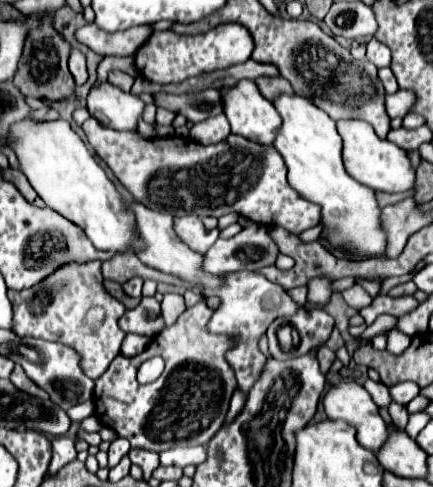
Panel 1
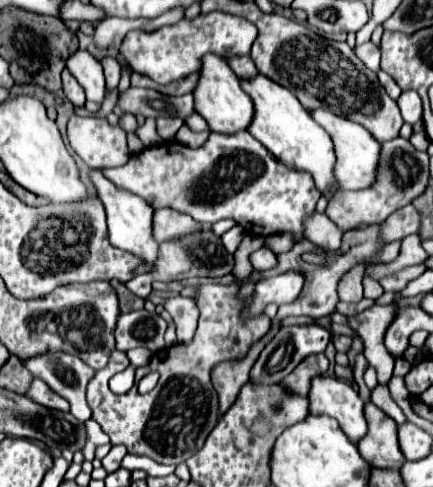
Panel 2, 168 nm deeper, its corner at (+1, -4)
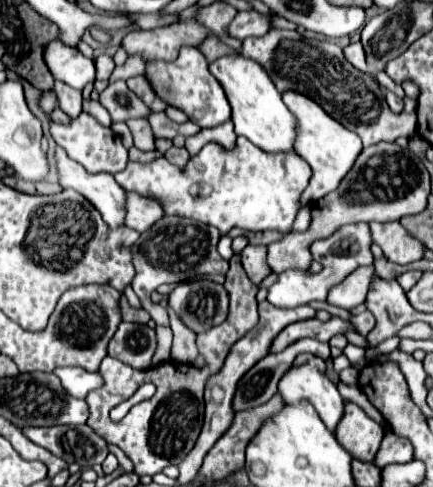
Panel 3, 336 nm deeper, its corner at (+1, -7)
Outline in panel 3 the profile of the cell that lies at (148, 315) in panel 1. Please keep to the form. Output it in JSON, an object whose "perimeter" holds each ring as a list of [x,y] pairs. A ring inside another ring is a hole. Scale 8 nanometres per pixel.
{"perimeter":[[[121,323],[109,343],[109,355],[135,369],[149,369],[157,351],[157,333],[149,325]]]}

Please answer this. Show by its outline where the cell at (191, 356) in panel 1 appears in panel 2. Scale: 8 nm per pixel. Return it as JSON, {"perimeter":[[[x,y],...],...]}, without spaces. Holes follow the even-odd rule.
{"perimeter":[[[205,284],[201,286],[199,290],[199,298],[197,298],[197,306],[201,310],[201,316],[199,316],[199,328],[195,332],[195,338],[191,340],[191,344],[175,344],[171,348],[165,348],[163,352],[159,352],[157,356],[151,358],[151,362],[147,366],[141,366],[135,370],[135,380],[141,380],[147,372],[153,372],[157,368],[157,372],[161,374],[159,378],[159,384],[155,386],[155,390],[151,390],[149,394],[141,396],[137,392],[137,386],[133,386],[127,394],[113,394],[109,390],[109,380],[113,374],[117,372],[123,372],[127,366],[129,366],[129,358],[125,352],[119,352],[119,350],[113,350],[111,356],[109,356],[109,364],[99,370],[95,374],[95,378],[89,382],[87,386],[87,404],[93,412],[93,420],[101,426],[101,430],[111,438],[111,444],[123,444],[127,448],[129,454],[141,454],[141,456],[149,456],[153,458],[155,462],[161,462],[161,464],[181,464],[185,462],[191,454],[195,454],[205,438],[209,436],[211,428],[215,428],[219,416],[217,416],[217,396],[215,396],[215,390],[213,390],[213,384],[211,384],[211,368],[223,360],[239,360],[247,354],[247,348],[259,340],[259,336],[263,336],[271,324],[271,320],[267,316],[251,316],[249,320],[247,318],[241,318],[241,312],[243,312],[243,306],[249,304],[249,298],[239,298],[239,284],[229,284],[229,286],[223,286],[223,284]]]}

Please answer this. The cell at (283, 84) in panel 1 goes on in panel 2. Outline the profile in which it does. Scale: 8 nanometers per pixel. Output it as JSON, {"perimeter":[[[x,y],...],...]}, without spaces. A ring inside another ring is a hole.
{"perimeter":[[[233,56],[231,60],[225,60],[229,64],[229,68],[239,76],[239,78],[251,78],[257,74],[257,68],[253,64],[253,60],[249,56]]]}

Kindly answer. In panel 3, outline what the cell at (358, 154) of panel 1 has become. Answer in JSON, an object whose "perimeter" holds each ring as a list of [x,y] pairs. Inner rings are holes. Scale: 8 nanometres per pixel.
{"perimeter":[[[287,91],[287,93],[283,93],[283,101],[289,107],[289,111],[299,119],[299,137],[297,137],[297,143],[295,143],[295,151],[313,169],[311,183],[303,191],[301,203],[303,205],[313,205],[323,195],[327,195],[327,193],[335,191],[335,187],[339,187],[339,183],[343,181],[343,175],[347,175],[347,171],[351,171],[351,165],[355,165],[355,159],[359,157],[359,151],[363,151],[363,143],[361,143],[359,135],[345,129],[339,121],[331,119],[315,101],[307,99],[305,95]]]}

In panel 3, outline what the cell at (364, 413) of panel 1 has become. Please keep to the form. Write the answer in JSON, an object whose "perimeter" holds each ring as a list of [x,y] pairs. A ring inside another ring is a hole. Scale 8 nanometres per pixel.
{"perimeter":[[[313,365],[291,367],[279,381],[279,393],[291,403],[307,401],[315,407],[329,431],[335,431],[339,419],[343,419],[345,399],[341,397],[337,385],[319,373]]]}

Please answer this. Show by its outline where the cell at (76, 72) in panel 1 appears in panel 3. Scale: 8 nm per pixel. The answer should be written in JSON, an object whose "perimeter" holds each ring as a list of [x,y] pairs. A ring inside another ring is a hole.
{"perimeter":[[[55,81],[53,91],[57,93],[59,107],[61,107],[71,119],[75,119],[75,117],[81,113],[81,105],[83,105],[81,91],[75,91],[73,87],[67,87],[65,83],[59,83],[59,81]]]}

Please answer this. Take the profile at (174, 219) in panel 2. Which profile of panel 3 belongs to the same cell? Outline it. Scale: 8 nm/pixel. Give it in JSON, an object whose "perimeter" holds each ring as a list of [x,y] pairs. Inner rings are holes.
{"perimeter":[[[127,193],[127,227],[143,233],[149,231],[159,219],[163,219],[163,215],[165,211],[155,199]]]}

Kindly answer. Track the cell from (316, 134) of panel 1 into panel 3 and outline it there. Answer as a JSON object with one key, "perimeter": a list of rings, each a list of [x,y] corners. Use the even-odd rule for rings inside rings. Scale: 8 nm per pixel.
{"perimeter":[[[227,55],[209,65],[215,79],[223,85],[233,111],[235,133],[247,137],[253,145],[269,153],[291,153],[295,151],[295,139],[299,135],[299,123],[281,99],[269,75],[259,63],[245,59],[243,55]]]}

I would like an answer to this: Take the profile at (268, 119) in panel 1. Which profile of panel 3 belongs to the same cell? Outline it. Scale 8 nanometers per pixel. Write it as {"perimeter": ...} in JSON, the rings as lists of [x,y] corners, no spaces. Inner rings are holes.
{"perimeter":[[[183,47],[173,63],[149,63],[145,69],[157,97],[165,99],[169,105],[179,107],[187,117],[199,127],[217,127],[231,121],[231,105],[221,83],[211,75],[205,55],[195,47]]]}

